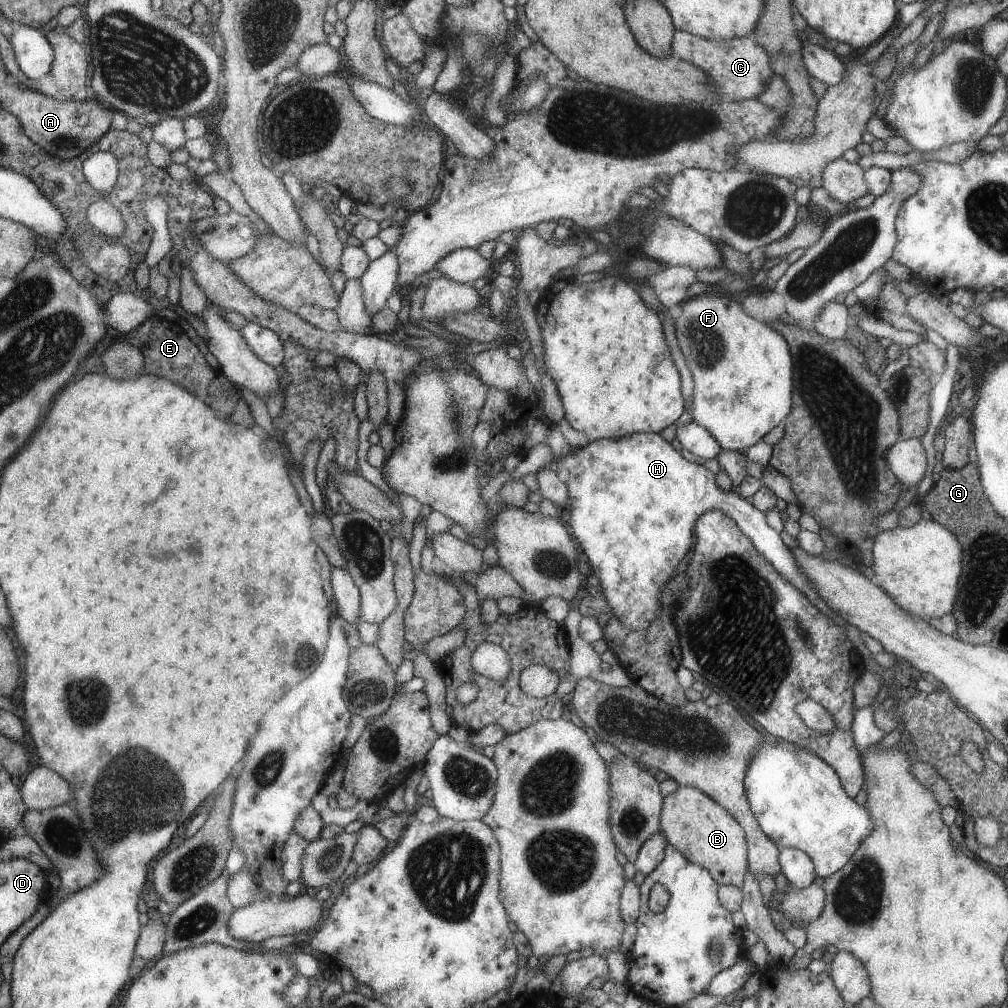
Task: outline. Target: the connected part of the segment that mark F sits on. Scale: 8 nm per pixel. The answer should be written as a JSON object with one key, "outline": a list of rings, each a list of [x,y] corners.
{"outline":[[[707,293],[698,295],[694,300],[685,300],[684,305],[677,309],[675,322],[675,335],[679,341],[679,347],[684,354],[685,361],[692,373],[694,380],[693,390],[693,420],[701,427],[706,428],[712,436],[718,441],[721,449],[725,451],[743,451],[749,446],[758,443],[765,434],[768,434],[774,426],[778,426],[780,422],[786,420],[788,414],[794,406],[794,397],[792,396],[792,375],[793,375],[793,360],[794,356],[791,354],[790,344],[787,339],[780,334],[775,327],[769,324],[758,321],[756,318],[744,313],[740,303],[736,300],[730,300],[730,296],[724,294]]]}

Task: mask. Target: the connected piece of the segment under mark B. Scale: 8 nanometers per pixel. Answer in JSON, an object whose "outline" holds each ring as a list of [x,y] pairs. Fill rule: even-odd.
{"outline":[[[678,787],[664,798],[663,816],[659,823],[668,842],[693,863],[711,871],[717,883],[742,888],[750,847],[744,838],[744,826],[722,804],[694,787]]]}

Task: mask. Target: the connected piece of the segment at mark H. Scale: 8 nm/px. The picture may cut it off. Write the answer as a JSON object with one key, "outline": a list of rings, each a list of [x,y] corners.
{"outline":[[[634,433],[617,439],[598,439],[572,451],[572,454],[578,464],[569,470],[566,482],[573,507],[569,525],[580,542],[592,574],[601,580],[604,596],[612,612],[627,629],[648,629],[657,620],[661,612],[662,588],[669,584],[678,562],[692,548],[690,538],[695,536],[695,528],[692,526],[704,513],[712,509],[723,511],[733,518],[739,529],[748,535],[753,545],[772,562],[775,569],[784,578],[787,576],[788,580],[798,585],[805,595],[815,590],[801,571],[791,550],[784,545],[780,533],[766,523],[765,512],[758,510],[749,499],[742,498],[732,490],[720,490],[716,486],[716,476],[709,469],[682,458],[682,454],[676,452],[672,444],[666,442],[659,433]]]}

